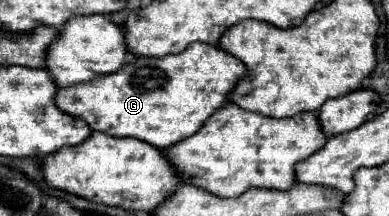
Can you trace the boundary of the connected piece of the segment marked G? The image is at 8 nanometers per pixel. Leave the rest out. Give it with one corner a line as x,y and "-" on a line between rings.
195,43
181,53
169,53
161,59
139,57
117,73
63,87
55,95
55,105
67,115
83,119
91,131
135,137
157,149
167,149
197,133
221,103
229,101
229,91
243,75
245,67
223,49

